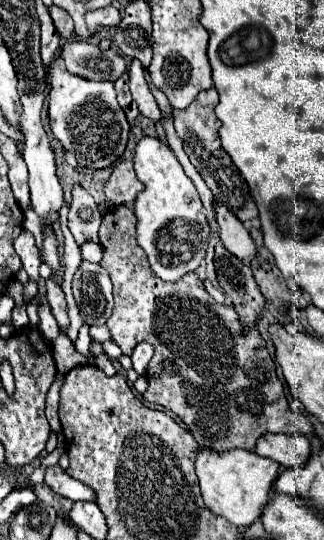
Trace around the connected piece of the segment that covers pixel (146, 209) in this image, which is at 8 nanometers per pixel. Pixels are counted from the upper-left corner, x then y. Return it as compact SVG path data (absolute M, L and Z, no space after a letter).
M142 137L138 141L134 171L144 183L144 191L134 201L136 243L144 249L154 275L164 281L176 281L184 273L198 269L210 241L210 227L202 213L200 195L172 149L160 139Z

